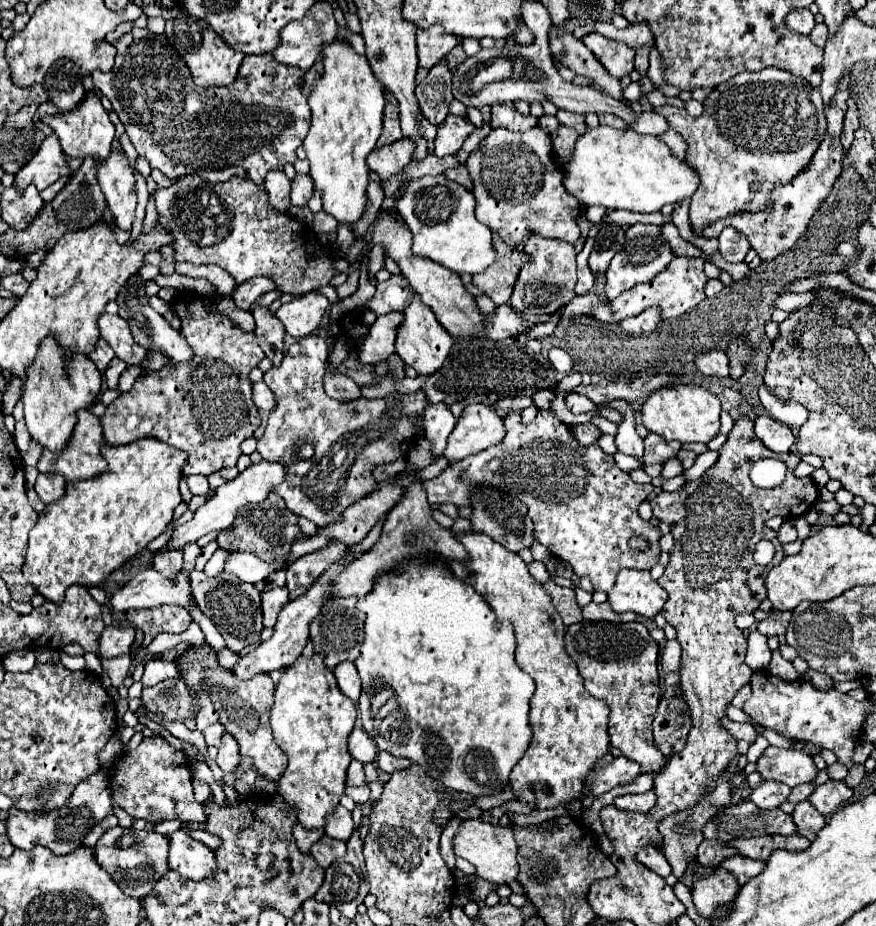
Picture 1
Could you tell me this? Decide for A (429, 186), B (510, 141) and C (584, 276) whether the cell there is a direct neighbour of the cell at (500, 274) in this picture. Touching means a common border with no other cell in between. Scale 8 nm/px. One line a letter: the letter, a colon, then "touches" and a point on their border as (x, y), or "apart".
A: touches (495, 257)
B: touches (506, 242)
C: apart

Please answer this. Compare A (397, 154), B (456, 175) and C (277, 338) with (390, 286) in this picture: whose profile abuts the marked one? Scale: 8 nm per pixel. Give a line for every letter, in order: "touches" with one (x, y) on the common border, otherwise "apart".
A: apart
B: apart
C: apart

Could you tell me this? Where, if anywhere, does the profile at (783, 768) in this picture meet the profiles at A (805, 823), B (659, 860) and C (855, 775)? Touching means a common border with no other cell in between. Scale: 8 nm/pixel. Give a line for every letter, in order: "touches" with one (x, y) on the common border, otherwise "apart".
A: apart
B: apart
C: apart

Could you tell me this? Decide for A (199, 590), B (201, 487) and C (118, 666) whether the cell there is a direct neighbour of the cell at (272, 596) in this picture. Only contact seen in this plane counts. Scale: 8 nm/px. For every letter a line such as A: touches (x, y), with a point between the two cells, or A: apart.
A: touches (260, 610)
B: apart
C: apart

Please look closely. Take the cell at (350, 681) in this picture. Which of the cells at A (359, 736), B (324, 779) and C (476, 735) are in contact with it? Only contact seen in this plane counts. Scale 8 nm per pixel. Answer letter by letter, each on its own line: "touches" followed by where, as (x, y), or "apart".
A: apart
B: touches (340, 690)
C: touches (360, 681)

